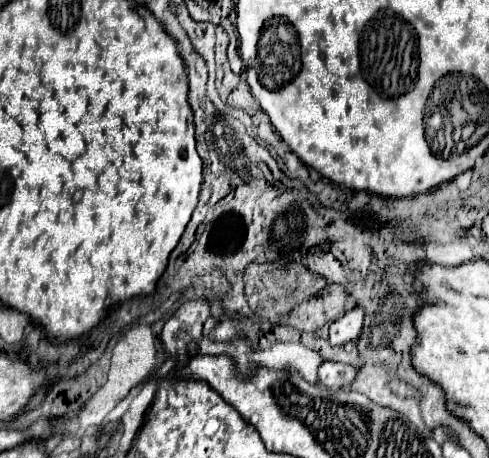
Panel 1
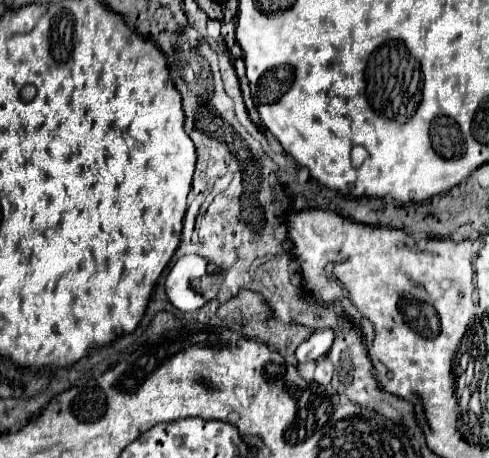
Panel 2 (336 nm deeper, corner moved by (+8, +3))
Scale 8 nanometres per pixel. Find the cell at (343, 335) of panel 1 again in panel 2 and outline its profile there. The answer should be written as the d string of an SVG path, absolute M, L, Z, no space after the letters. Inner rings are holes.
M328 330L314 332L310 338L306 338L296 348L296 360L302 362L302 364L308 362L308 360L316 360L316 358L324 356L330 346L332 346L332 332L328 332Z

